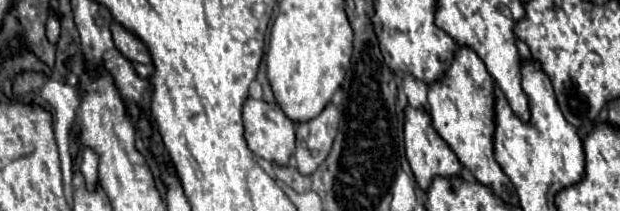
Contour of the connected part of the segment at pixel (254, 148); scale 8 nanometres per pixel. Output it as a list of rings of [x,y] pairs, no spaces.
[[[247,98],[241,114],[249,150],[281,166],[289,164],[295,146],[295,126],[283,110],[265,100]]]

